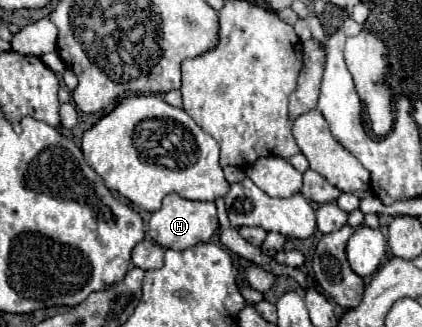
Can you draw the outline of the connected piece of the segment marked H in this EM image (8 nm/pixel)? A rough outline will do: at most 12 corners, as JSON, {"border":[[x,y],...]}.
{"border":[[163,199],[147,223],[155,243],[183,251],[217,231],[215,203]]}

